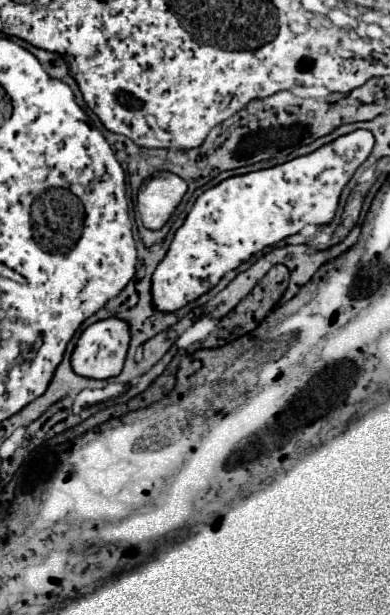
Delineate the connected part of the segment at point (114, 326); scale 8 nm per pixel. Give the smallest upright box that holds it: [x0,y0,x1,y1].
[71,318,131,380]

